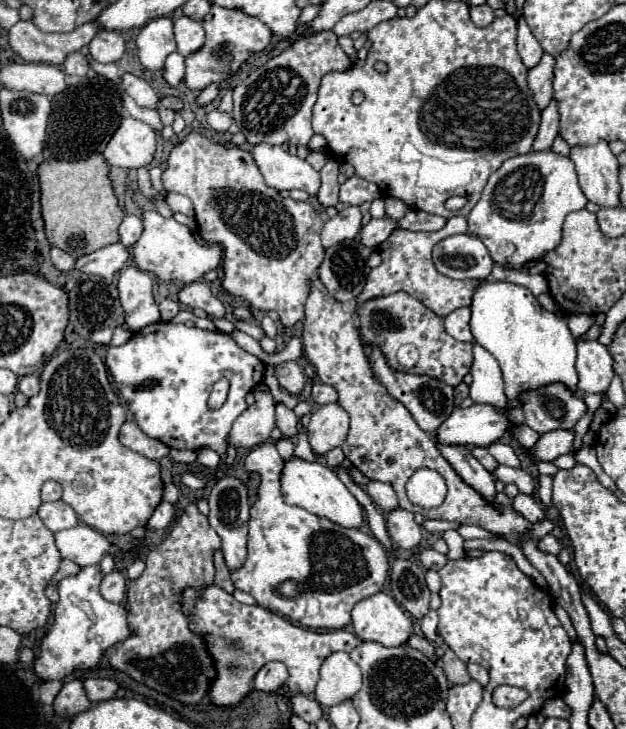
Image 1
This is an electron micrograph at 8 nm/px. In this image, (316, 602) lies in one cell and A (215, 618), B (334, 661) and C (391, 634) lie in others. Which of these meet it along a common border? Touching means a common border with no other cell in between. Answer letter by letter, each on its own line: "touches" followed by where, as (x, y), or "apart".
A: touches (298, 624)
B: apart
C: touches (360, 601)

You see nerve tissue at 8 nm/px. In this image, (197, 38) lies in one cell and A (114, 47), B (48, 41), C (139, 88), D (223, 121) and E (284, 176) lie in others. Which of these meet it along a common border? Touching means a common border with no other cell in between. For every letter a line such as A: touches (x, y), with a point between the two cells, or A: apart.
A: apart
B: apart
C: apart
D: apart
E: apart

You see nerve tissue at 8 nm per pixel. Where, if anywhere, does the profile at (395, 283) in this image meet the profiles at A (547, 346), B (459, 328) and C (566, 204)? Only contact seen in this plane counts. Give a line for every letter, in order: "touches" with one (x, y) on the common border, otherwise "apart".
A: touches (472, 293)
B: touches (455, 309)
C: touches (467, 224)

